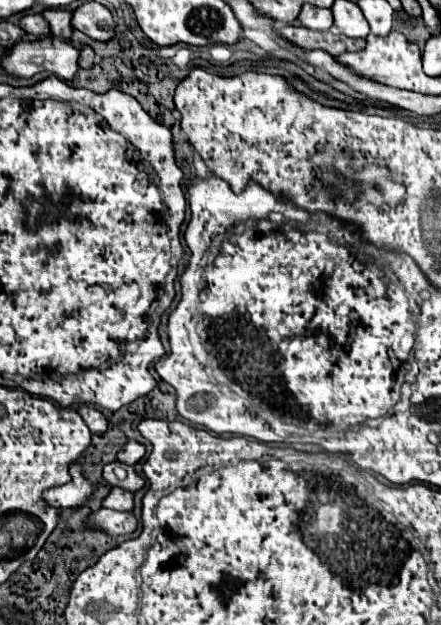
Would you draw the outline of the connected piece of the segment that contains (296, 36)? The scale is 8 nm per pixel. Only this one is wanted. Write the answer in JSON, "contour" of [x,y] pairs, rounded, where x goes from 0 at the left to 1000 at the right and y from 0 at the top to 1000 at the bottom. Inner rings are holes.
{"contour":[[[639,40],[630,46],[630,53],[689,78],[735,78],[753,88],[821,82],[821,75],[830,75],[830,62],[794,62],[794,59],[771,56],[762,50],[707,50],[694,43]]]}

